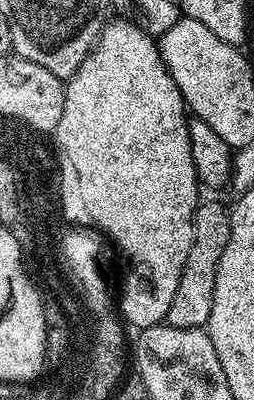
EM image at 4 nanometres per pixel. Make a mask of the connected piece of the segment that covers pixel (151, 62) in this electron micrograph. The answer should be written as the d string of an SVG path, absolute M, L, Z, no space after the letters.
M117 16L112 20L106 21L105 27L101 29L101 35L97 37L97 44L93 47L88 58L83 60L83 64L79 64L79 68L74 72L73 77L65 82L65 88L69 94L69 99L65 100L64 120L62 121L62 146L65 146L65 150L69 150L69 158L73 158L73 162L77 162L77 174L81 174L81 190L85 190L85 202L89 202L89 210L93 210L93 214L97 214L97 230L102 235L107 236L108 241L113 241L119 249L125 253L127 261L133 265L133 270L129 270L125 274L125 291L122 292L121 298L119 294L119 314L130 322L131 325L137 326L136 328L144 328L146 326L159 326L162 325L168 319L169 309L171 308L171 300L175 300L175 292L179 288L179 276L183 272L183 264L187 264L187 252L191 252L191 244L193 243L193 213L197 211L199 205L199 197L197 198L197 190L199 191L199 183L197 180L197 173L195 172L195 160L191 160L191 136L189 135L189 119L190 115L187 113L187 107L183 96L179 92L179 88L175 84L175 80L171 80L169 75L169 69L165 67L165 61L161 58L160 45L155 41L154 35L148 34L145 31L145 27L138 24L136 21L128 22L128 17Z

